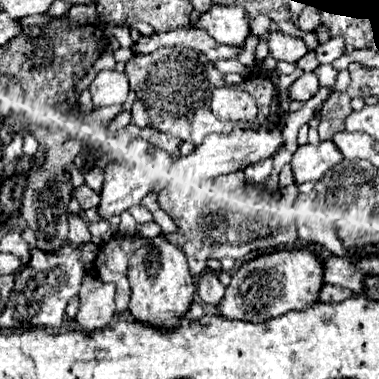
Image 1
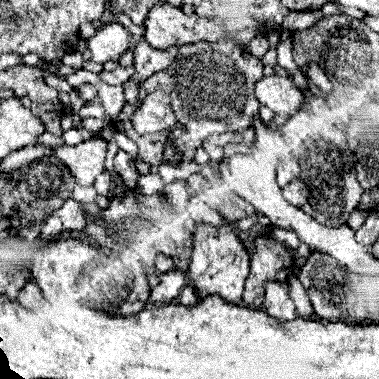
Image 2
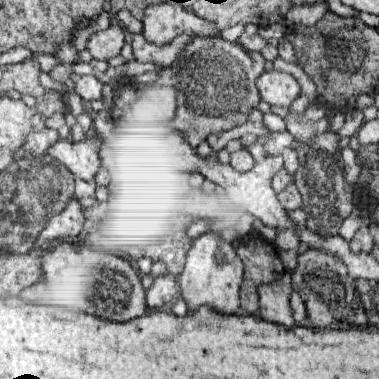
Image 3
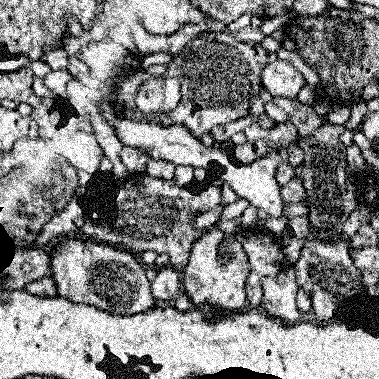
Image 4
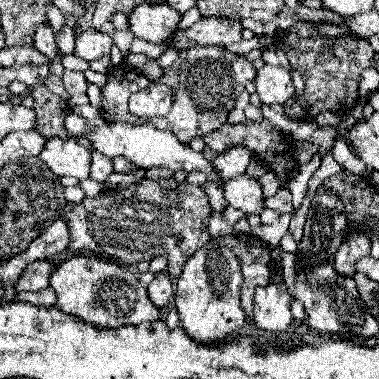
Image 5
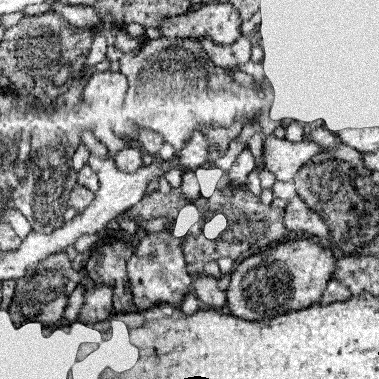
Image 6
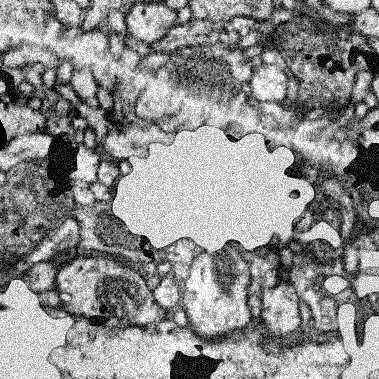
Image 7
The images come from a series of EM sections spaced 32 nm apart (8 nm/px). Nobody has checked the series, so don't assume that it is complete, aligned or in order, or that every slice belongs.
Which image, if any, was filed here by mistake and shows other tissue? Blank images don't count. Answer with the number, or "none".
none

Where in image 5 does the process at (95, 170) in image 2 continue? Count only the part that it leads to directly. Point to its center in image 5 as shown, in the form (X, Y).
(66, 158)

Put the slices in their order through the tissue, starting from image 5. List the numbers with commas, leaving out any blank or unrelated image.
5, 7, 1, 4, 3, 6, 2

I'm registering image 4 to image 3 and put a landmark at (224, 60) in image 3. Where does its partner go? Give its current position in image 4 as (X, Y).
(229, 52)

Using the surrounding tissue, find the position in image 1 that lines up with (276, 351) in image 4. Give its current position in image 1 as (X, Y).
(100, 357)

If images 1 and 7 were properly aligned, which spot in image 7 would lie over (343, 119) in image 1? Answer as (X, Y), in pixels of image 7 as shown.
(48, 119)

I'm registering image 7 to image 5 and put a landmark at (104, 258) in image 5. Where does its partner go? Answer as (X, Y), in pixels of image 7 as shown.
(110, 260)

